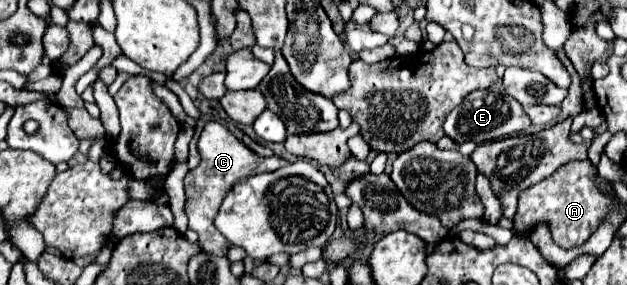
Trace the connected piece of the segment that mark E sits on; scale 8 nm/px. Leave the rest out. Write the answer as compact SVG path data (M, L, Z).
M492 86L486 90L474 90L470 92L460 106L456 106L448 118L444 120L444 134L452 138L456 144L462 144L466 140L472 140L476 144L506 138L512 134L518 134L520 130L526 130L530 126L530 118L524 114L524 108L520 102L516 102L512 96L504 94L502 88Z

